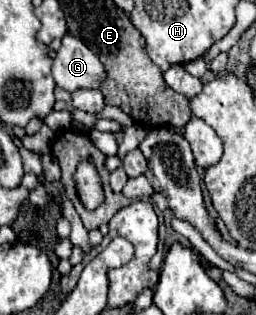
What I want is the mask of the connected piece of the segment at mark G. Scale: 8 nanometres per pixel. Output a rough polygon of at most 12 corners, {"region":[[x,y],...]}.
{"region":[[66,34],[52,76],[72,94],[98,90],[106,68],[82,40]]}

